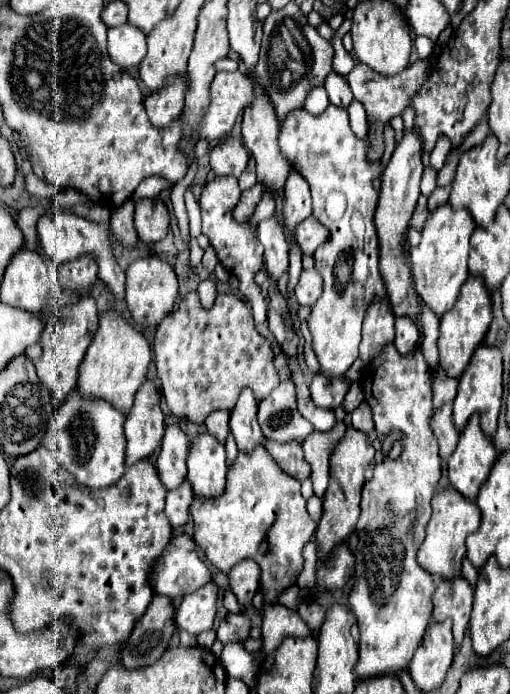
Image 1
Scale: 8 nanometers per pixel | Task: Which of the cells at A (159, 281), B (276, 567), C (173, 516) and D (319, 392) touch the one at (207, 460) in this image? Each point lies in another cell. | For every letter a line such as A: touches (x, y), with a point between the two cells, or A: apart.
A: apart
B: touches (221, 493)
C: touches (191, 488)
D: apart

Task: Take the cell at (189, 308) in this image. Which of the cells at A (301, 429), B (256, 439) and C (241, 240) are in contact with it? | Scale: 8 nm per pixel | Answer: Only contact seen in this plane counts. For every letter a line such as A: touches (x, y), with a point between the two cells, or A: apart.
A: touches (271, 391)
B: touches (241, 392)
C: touches (250, 305)

